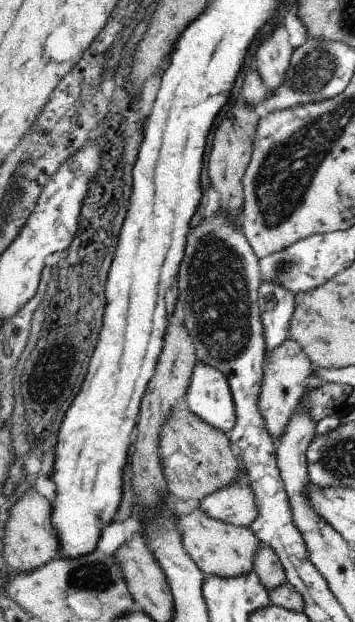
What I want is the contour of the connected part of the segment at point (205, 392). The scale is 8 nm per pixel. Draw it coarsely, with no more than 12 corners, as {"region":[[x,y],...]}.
{"region":[[195,363],[184,405],[224,433],[235,399],[224,373]]}

